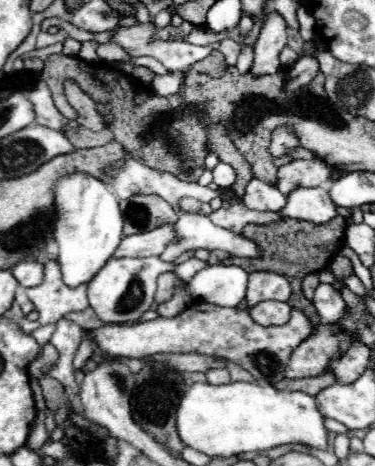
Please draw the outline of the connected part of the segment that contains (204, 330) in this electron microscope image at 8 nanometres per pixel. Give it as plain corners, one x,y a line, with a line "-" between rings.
252,272
248,278
248,294
246,308
224,308
212,304
192,304
184,312
174,318
156,318
150,322
134,322
134,324
106,324
94,332
94,340
98,348
112,358
146,358
162,352
192,352
204,354
212,358
222,358
226,362
234,362
248,370
260,384
276,384
284,378
286,366
294,348
300,346
312,332
314,326
310,318
292,308
292,316
284,326
260,326
252,320
250,310
262,300
282,300
290,298
290,284
284,276
274,272

